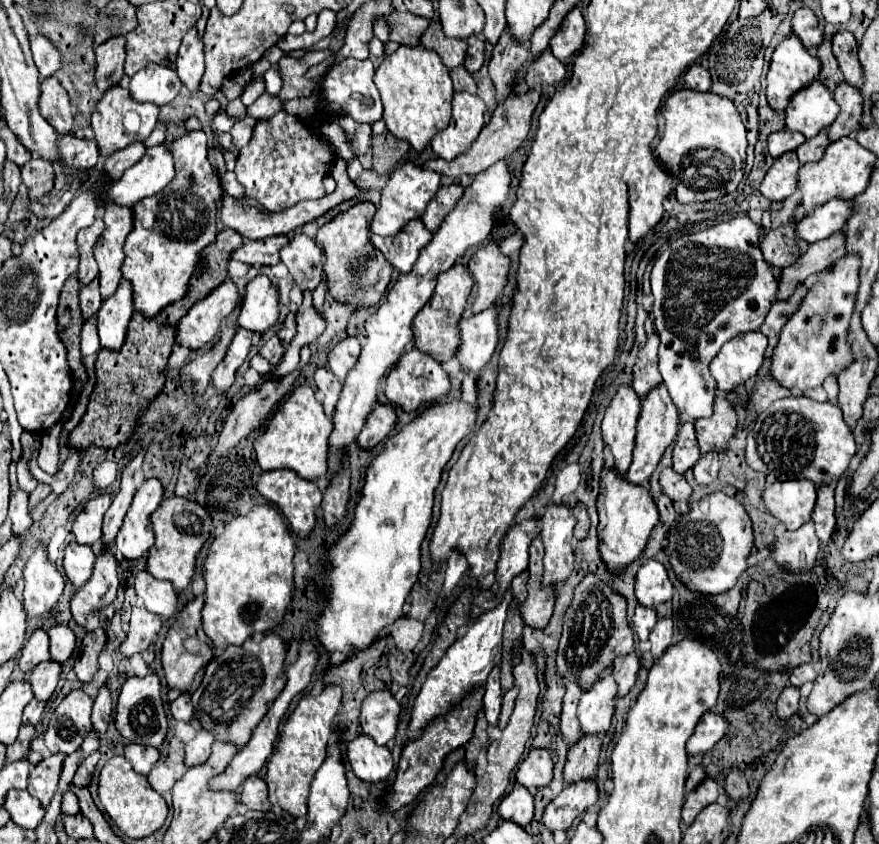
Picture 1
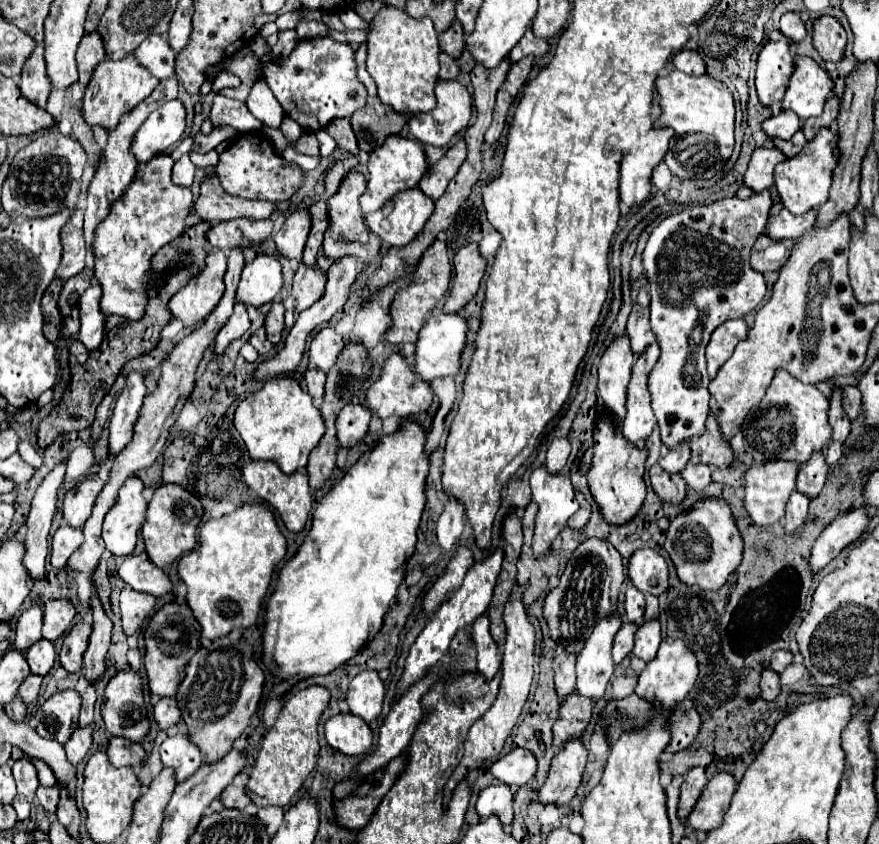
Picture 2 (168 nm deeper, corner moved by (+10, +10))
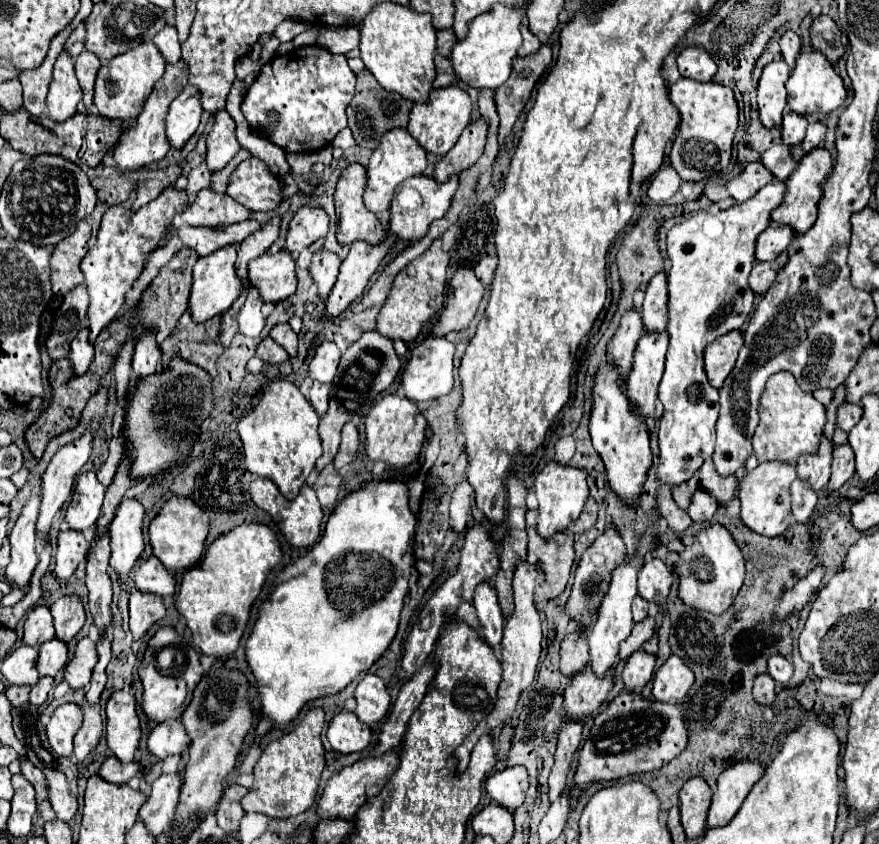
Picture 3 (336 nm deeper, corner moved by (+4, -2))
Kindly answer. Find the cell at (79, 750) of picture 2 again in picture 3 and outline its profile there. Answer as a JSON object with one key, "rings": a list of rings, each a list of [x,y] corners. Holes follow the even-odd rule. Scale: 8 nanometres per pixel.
{"rings":[[[84,704],[84,724],[74,736],[74,754],[78,760],[84,760],[98,744],[102,736],[102,716],[100,716],[100,704]]]}

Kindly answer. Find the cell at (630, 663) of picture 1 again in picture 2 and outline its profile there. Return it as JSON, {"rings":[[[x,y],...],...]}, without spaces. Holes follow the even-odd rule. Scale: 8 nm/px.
{"rings":[[[624,622],[622,628],[618,630],[618,634],[614,636],[614,648],[612,648],[612,658],[614,658],[614,664],[618,666],[634,648],[634,634],[638,630],[638,624],[630,624],[630,622]]]}

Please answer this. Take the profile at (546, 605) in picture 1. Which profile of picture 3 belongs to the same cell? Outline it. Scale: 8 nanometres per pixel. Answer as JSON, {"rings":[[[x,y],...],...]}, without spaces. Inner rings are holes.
{"rings":[[[536,510],[526,512],[526,530],[528,530],[528,562],[536,564],[546,574],[546,584],[538,588],[538,596],[556,598],[562,594],[572,564],[574,564],[574,538],[558,532],[550,540],[542,540],[536,532]]]}

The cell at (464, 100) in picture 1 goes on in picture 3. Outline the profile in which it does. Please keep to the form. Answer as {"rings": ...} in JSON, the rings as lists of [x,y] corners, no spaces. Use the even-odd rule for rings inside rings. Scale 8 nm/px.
{"rings":[[[450,84],[444,88],[432,88],[428,100],[422,104],[414,104],[414,108],[410,110],[408,132],[420,142],[420,146],[426,152],[444,156],[456,144],[462,130],[470,124],[470,110],[472,110],[470,96],[460,86]]]}

